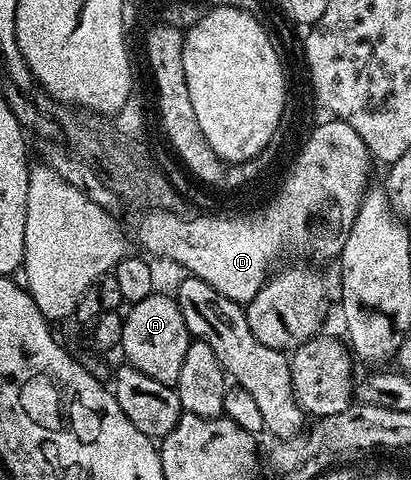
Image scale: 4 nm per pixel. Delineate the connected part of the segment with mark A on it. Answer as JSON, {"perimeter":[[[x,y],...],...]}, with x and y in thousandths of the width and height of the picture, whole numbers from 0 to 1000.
{"perimeter":[[[375,610],[348,619],[348,627],[321,633],[299,665],[299,694],[290,731],[304,738],[302,754],[338,769],[358,785],[389,798],[426,802],[436,794],[436,769],[445,763],[445,744],[465,700],[445,669],[428,621],[418,613]]]}

